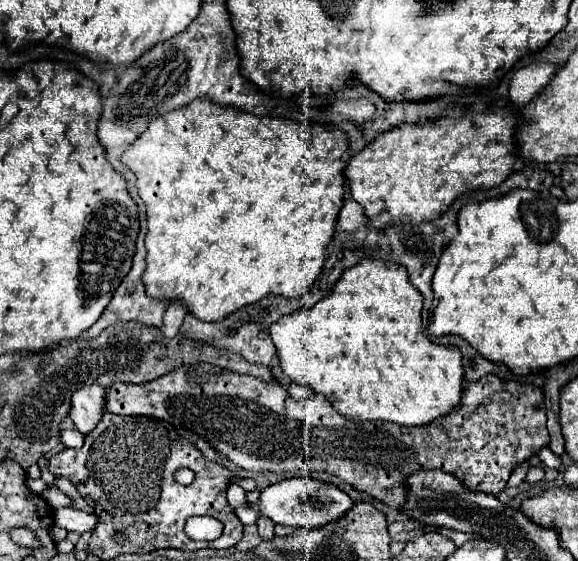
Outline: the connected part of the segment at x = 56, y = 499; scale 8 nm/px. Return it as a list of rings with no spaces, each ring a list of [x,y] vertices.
[[[46,488],[40,496],[42,496],[42,498],[48,502],[48,506],[52,506],[52,508],[60,508],[60,506],[68,506],[68,504],[70,504],[68,496],[64,496],[60,490],[54,490],[54,488]]]

